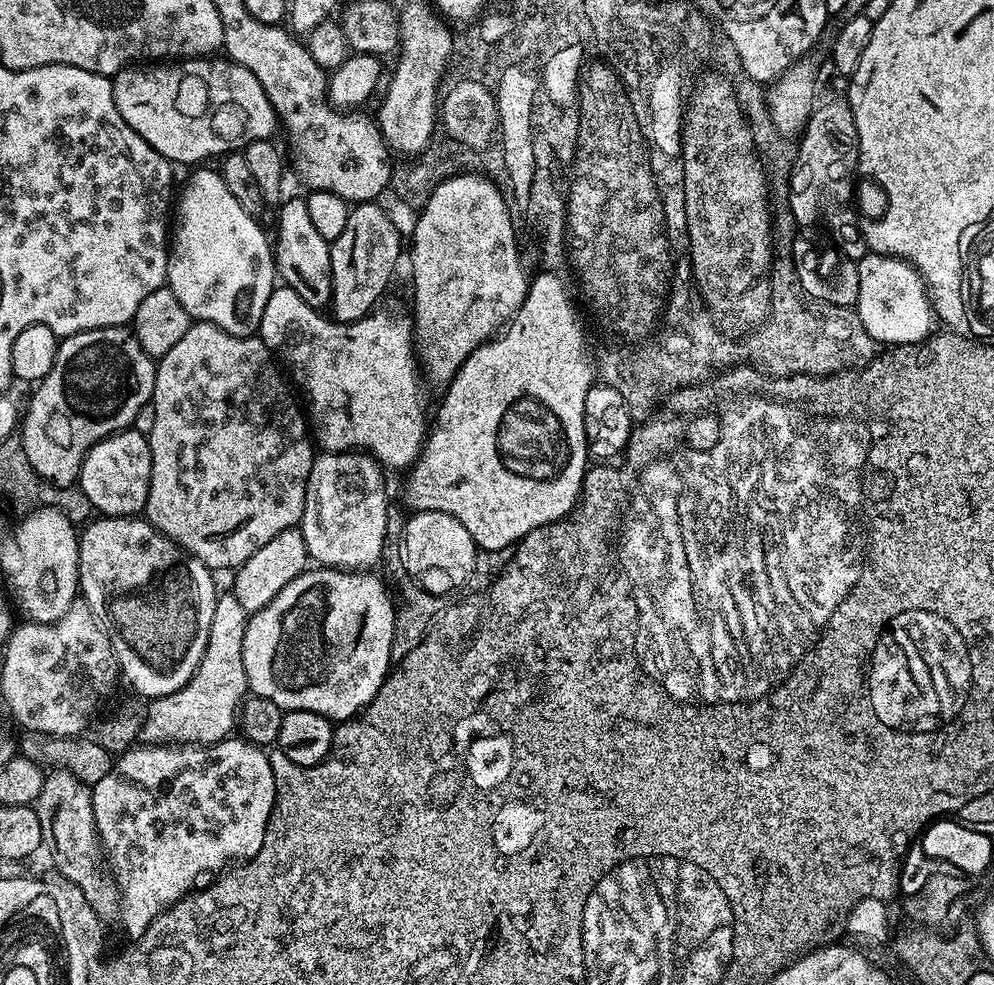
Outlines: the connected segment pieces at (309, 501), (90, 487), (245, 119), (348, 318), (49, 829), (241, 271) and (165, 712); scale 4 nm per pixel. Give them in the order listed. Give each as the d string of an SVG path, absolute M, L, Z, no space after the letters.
M358 450L322 452L313 459L300 529L309 557L317 565L367 571L381 561L389 504L381 472L370 454Z
M125 430L114 432L106 439L99 440L88 451L80 468L78 487L85 492L97 513L104 516L135 517L148 507L151 477L152 451L147 435Z
M188 58L183 62L172 62L169 68L156 68L160 66L148 66L152 68L136 68L140 66L129 66L127 68L121 68L116 73L112 80L112 93L114 94L114 102L118 106L118 110L122 114L122 118L132 127L135 132L145 140L152 149L158 154L162 154L169 160L169 162L175 162L180 164L192 164L195 160L204 160L207 156L216 156L215 158L227 155L231 151L237 151L247 144L252 143L254 140L271 139L274 136L274 132L278 130L278 117L273 110L272 104L269 102L269 98L265 91L262 90L261 83L258 82L258 78L255 78L254 74L251 74L250 70L246 70L241 64L237 64L233 60L223 58L224 60L216 60L220 58Z
M360 202L348 213L346 230L337 240L331 241L332 296L331 315L343 324L354 322L377 307L380 295L392 280L392 271L400 260L400 236L392 220L376 202Z
M49 771L44 777L44 785L34 807L38 822L42 822L44 843L53 852L56 870L82 890L86 902L100 918L106 918L112 911L115 913L120 904L120 890L116 886L115 876L106 867L104 845L96 832L91 787L72 773Z
M204 168L188 180L180 196L180 209L175 209L176 237L170 240L166 287L187 309L193 321L225 327L219 312L240 300L248 288L252 264L273 255L274 248L256 225L256 216L247 212L226 190L219 171Z
M232 592L221 593L215 604L211 618L210 634L207 635L207 646L196 673L174 694L155 697L148 708L148 717L142 720L142 740L144 744L214 744L227 739L237 725L241 708L248 694L248 682L245 674L245 663L242 662L242 641L248 625L249 613L240 605Z

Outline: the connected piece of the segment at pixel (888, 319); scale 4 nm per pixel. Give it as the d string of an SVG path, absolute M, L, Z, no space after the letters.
M867 253L857 263L859 272L859 298L856 309L866 331L872 328L912 328L912 320L920 320L920 292L927 289L923 276L909 261L883 253Z

